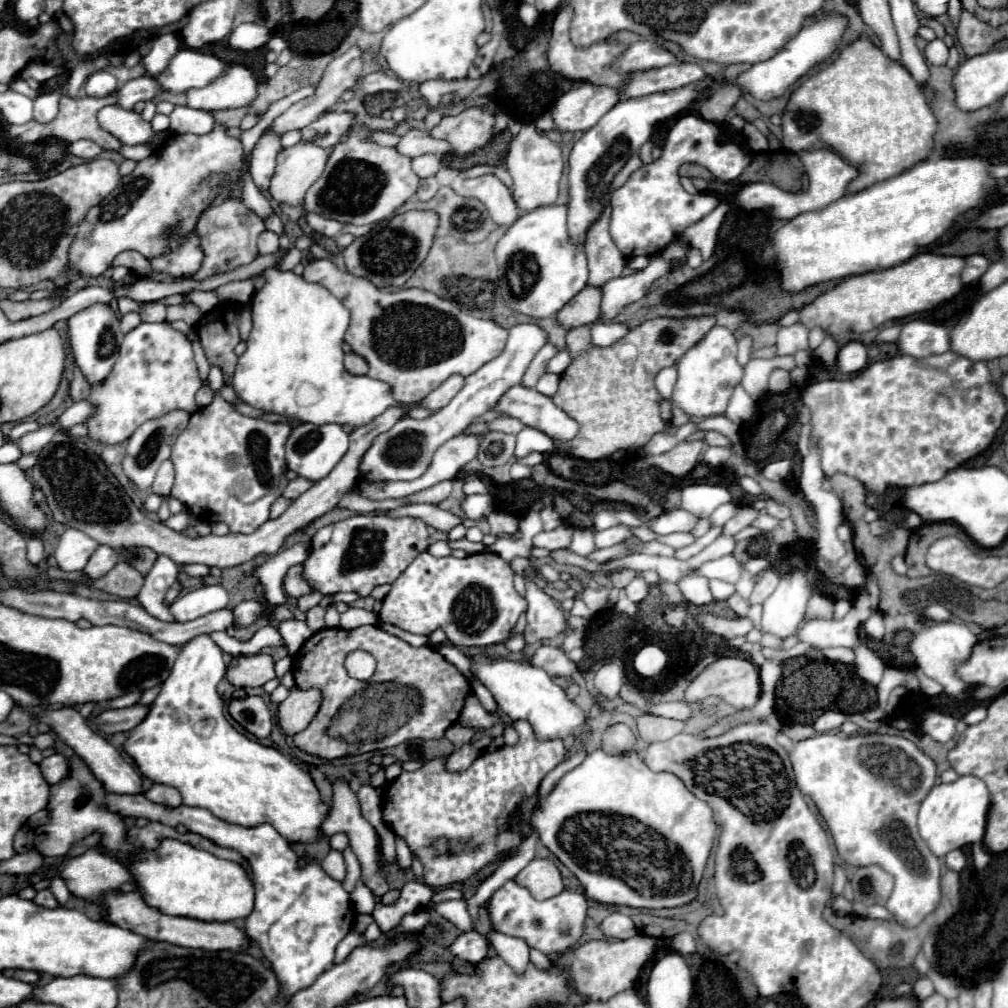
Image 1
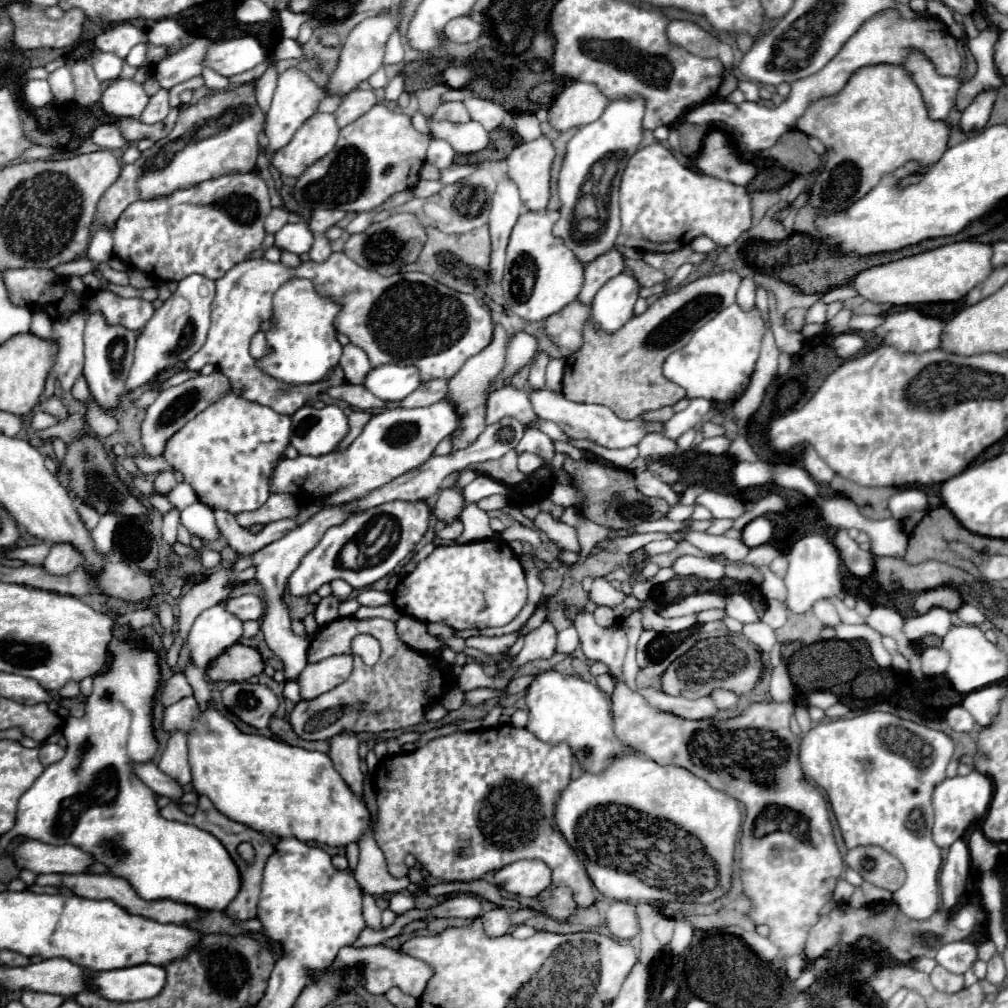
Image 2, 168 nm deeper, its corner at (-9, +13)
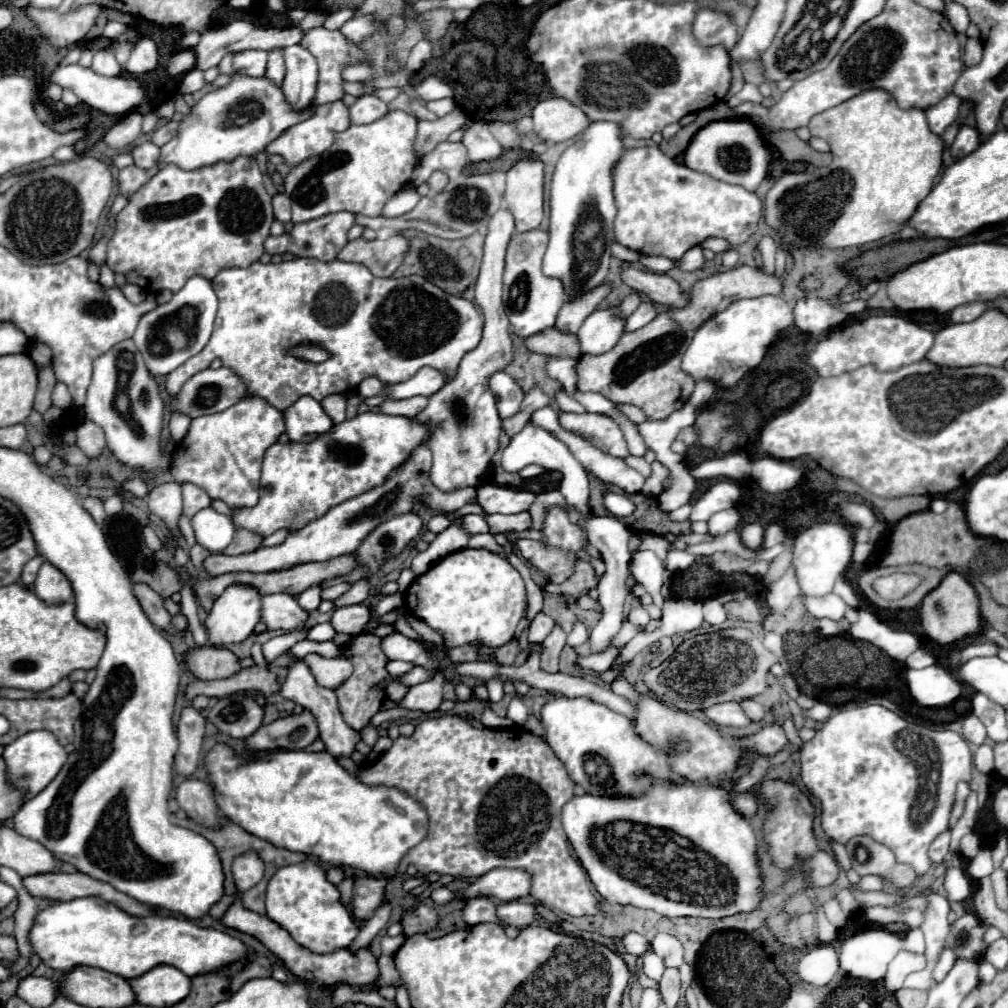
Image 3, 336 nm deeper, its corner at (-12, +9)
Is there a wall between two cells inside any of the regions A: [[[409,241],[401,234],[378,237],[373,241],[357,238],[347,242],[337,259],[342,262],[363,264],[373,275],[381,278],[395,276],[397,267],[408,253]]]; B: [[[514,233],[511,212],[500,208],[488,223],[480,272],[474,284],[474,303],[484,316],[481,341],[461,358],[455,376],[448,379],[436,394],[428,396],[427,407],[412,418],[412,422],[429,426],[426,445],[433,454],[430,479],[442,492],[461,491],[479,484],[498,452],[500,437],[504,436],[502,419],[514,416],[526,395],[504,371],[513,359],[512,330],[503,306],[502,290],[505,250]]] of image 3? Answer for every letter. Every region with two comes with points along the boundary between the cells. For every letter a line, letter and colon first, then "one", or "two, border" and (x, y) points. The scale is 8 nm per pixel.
A: one
B: two, border (503, 370), (498, 369), (488, 378), (488, 387), (495, 398), (495, 407), (501, 419)

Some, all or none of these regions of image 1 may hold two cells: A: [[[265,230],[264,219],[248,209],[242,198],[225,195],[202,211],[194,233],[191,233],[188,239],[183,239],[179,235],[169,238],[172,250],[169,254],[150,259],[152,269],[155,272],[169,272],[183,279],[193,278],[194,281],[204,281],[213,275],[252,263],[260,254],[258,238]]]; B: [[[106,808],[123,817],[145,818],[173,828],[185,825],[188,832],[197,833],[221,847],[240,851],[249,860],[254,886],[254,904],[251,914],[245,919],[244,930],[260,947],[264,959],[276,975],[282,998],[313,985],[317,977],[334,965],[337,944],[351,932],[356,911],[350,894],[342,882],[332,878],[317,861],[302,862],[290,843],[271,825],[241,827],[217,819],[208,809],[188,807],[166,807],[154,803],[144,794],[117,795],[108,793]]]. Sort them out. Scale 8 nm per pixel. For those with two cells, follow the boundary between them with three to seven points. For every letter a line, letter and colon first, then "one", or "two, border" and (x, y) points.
A: two, border (194, 232), (199, 239), (202, 259), (200, 267), (190, 277)
B: one

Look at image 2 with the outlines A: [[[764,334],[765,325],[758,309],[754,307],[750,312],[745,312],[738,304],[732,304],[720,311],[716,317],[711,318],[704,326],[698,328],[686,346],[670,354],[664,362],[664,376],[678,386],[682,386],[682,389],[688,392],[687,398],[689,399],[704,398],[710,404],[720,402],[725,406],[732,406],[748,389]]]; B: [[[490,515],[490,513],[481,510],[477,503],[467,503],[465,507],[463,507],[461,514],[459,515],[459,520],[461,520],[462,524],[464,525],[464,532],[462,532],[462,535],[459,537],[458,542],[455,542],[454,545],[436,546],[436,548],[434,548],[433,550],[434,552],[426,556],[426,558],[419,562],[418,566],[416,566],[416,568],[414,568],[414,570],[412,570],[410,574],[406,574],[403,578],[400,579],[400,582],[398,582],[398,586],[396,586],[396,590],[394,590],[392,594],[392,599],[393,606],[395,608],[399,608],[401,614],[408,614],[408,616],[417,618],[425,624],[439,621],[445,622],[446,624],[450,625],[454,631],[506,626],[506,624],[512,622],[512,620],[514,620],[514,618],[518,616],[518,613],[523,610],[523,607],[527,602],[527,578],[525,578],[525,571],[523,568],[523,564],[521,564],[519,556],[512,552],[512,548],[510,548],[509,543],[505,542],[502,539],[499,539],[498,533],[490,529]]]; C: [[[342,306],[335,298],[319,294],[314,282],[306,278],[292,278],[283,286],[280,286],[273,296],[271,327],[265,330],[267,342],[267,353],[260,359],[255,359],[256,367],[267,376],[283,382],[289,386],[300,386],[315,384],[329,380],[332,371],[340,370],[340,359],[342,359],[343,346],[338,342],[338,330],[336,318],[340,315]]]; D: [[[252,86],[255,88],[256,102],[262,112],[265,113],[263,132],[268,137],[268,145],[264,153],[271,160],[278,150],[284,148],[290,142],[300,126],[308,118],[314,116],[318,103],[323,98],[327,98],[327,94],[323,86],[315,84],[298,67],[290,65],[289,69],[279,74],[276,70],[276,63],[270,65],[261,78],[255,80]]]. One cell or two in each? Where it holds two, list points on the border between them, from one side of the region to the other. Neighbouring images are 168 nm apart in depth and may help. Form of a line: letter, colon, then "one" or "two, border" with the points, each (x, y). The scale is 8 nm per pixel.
A: one
B: two, border (497, 538), (465, 543), (457, 542)
C: one
D: two, border (279, 74), (269, 108), (265, 113)

